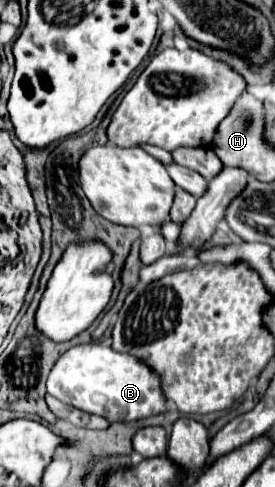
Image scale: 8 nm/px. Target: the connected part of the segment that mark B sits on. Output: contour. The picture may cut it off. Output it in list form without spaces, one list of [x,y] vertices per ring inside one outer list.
[[[112,332],[109,338],[105,338],[103,334],[99,339],[93,340],[99,342],[73,346],[59,356],[47,378],[49,394],[69,406],[103,416],[109,422],[131,422],[167,410],[159,376],[149,366],[145,366],[139,358],[131,354],[115,352],[111,348]]]

